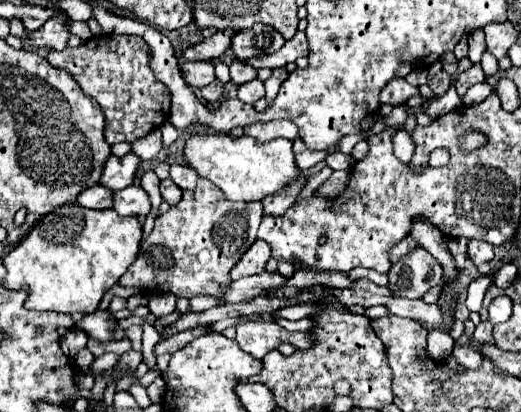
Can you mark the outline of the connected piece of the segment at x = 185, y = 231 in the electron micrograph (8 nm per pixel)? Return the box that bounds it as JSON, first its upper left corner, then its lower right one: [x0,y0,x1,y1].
[119,178,263,298]

